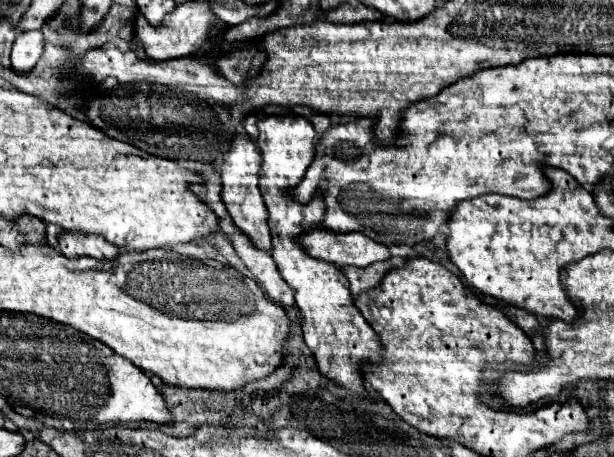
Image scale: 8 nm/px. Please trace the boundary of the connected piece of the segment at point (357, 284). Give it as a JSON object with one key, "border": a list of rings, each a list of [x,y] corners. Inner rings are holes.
{"border":[[[398,256],[398,258],[388,258],[384,262],[376,262],[376,264],[370,264],[366,268],[358,268],[358,266],[344,266],[340,268],[342,274],[348,278],[350,282],[350,292],[352,296],[358,296],[360,292],[366,292],[366,290],[372,290],[380,284],[380,280],[384,278],[384,272],[388,272],[390,268],[398,268],[398,266],[404,266],[406,258],[404,256]]]}

